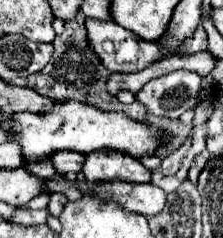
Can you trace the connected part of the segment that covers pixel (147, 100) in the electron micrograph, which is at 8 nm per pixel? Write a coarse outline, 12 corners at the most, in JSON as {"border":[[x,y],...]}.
{"border":[[176,70],[150,80],[136,98],[156,116],[196,108],[202,76]]}

